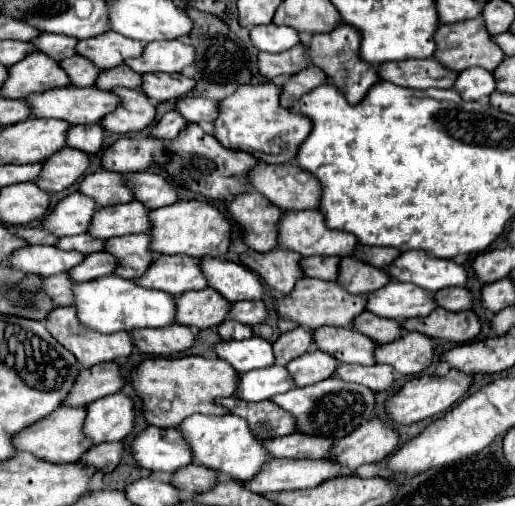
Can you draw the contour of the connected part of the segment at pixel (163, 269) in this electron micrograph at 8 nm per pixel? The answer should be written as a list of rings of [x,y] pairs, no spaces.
[[[156,255],[148,271],[142,277],[134,279],[134,283],[138,283],[140,287],[148,287],[148,289],[160,289],[174,297],[192,289],[206,289],[206,279],[202,279],[198,271],[198,259],[188,257],[188,255]]]

